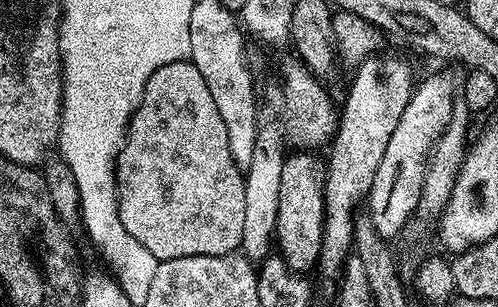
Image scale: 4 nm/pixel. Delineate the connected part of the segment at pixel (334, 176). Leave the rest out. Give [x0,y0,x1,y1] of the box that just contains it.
[318,55,414,279]

